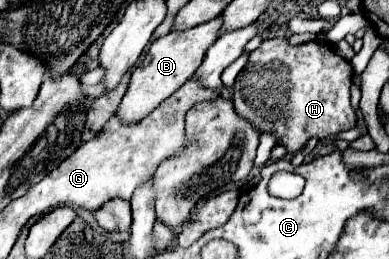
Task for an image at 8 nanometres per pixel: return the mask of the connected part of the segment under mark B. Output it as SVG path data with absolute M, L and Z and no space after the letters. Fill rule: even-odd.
M220 16L212 18L210 22L204 22L200 26L188 28L188 30L172 30L170 34L154 40L152 46L148 48L148 52L144 54L144 62L140 58L140 62L130 78L128 90L118 106L118 116L122 118L122 122L130 122L130 124L138 122L140 118L144 118L144 114L152 112L162 100L166 100L170 94L174 94L194 74L194 70L198 70L208 46L212 46L212 42L216 42L218 32L220 32Z

